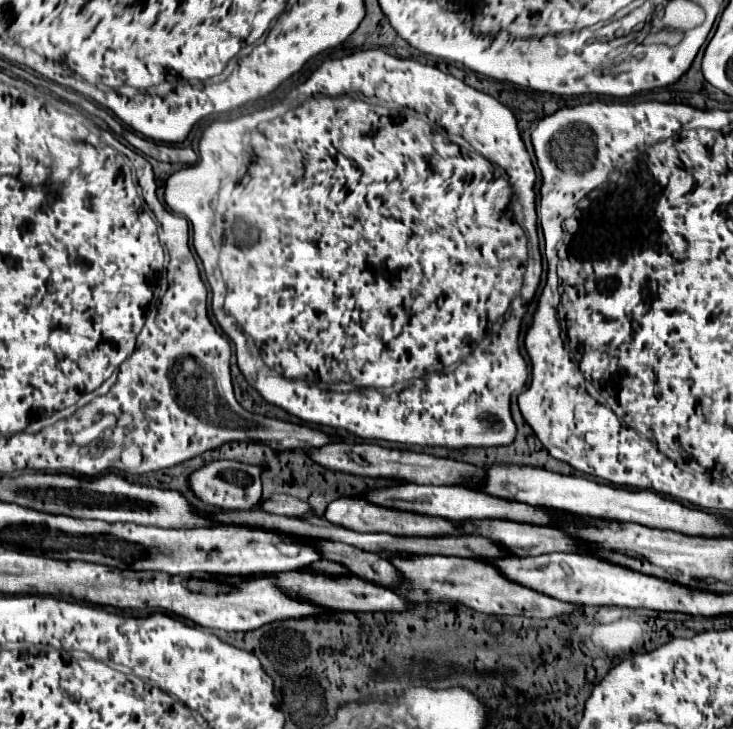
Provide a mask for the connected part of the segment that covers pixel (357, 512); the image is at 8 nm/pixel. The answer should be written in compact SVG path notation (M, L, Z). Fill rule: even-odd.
M340 497L340 499L332 501L328 505L324 517L334 525L342 525L346 529L360 531L360 533L390 533L390 535L406 535L406 537L410 537L410 535L428 537L428 535L462 533L448 519L416 515L416 513L404 513L404 511L396 511L396 509L384 509L384 507L378 507L378 505L368 505L368 501L360 501L360 497Z

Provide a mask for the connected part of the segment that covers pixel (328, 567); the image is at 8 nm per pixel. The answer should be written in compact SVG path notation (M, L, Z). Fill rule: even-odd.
M324 559L312 563L310 567L316 569L316 571L326 571L326 573L330 573L330 575L344 575L344 573L348 573L348 569L346 569L344 565L334 563L334 561L324 561Z

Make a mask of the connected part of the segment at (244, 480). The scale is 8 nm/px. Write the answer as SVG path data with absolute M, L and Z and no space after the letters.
M212 461L206 467L198 469L196 473L190 475L190 489L194 495L218 509L224 511L244 511L252 509L260 503L262 495L262 485L260 485L260 467L256 465L244 465L238 461Z

